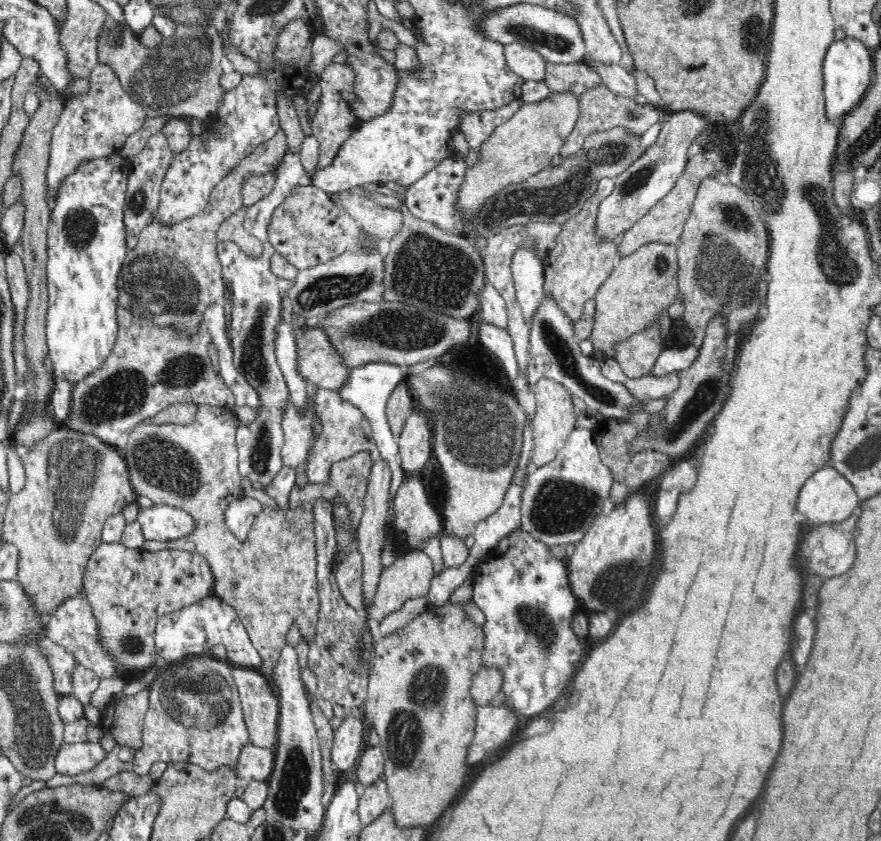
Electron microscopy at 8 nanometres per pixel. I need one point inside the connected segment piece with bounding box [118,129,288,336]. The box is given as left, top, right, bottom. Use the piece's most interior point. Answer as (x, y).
(173, 274)

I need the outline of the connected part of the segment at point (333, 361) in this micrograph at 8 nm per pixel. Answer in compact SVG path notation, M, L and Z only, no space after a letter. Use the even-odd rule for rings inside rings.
M321 318L309 321L305 326L297 327L300 332L296 332L296 345L299 360L299 372L301 376L306 377L311 385L317 385L319 388L324 388L330 391L340 391L351 377L351 368L343 362L343 357L336 351L334 345L331 344L329 337L322 327L316 323L320 323Z

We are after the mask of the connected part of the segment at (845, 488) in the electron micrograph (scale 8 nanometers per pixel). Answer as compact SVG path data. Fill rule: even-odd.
M826 466L808 478L804 482L804 486L800 488L796 512L801 512L806 516L806 521L803 523L804 527L826 526L846 520L860 504L861 500L858 498L852 483L834 468Z

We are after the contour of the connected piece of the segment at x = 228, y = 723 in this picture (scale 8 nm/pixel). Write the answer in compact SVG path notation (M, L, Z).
M211 649L171 661L162 667L148 687L149 706L142 726L142 746L136 750L133 759L133 771L136 774L146 775L154 762L194 763L208 772L216 770L218 766L229 766L236 773L240 750L250 743L250 735L233 680L232 667L228 661L213 656Z

